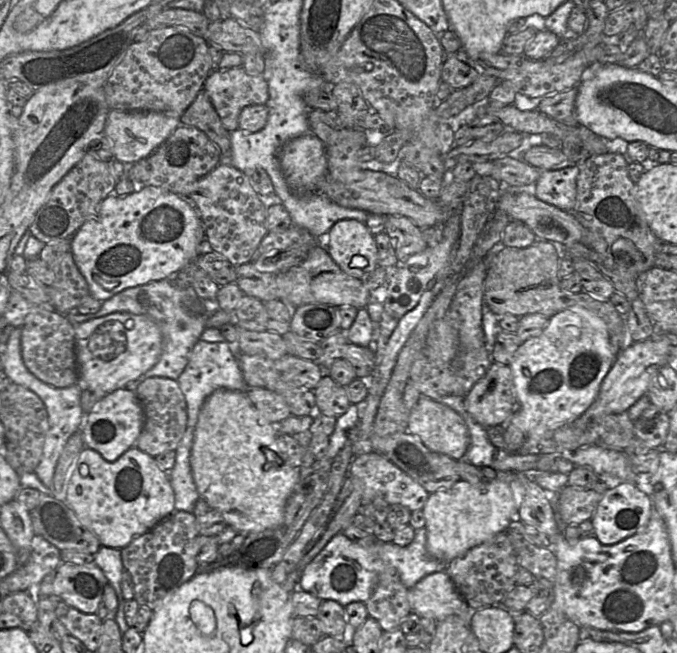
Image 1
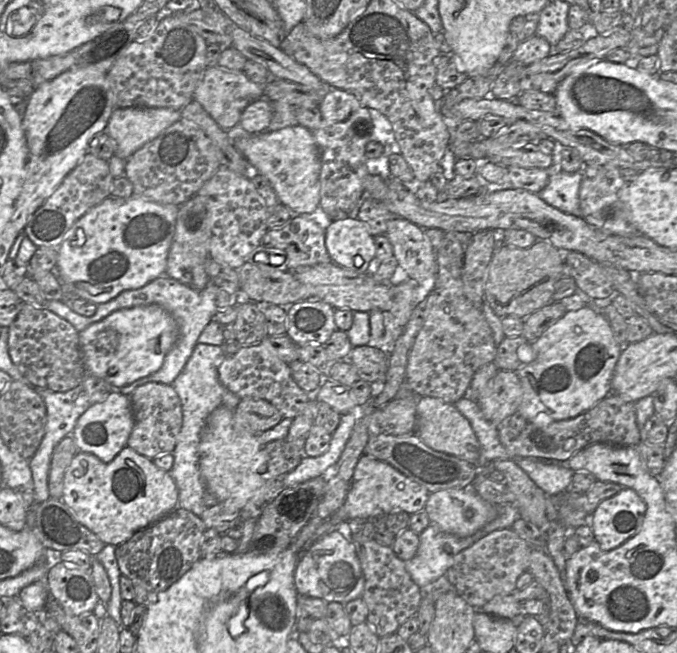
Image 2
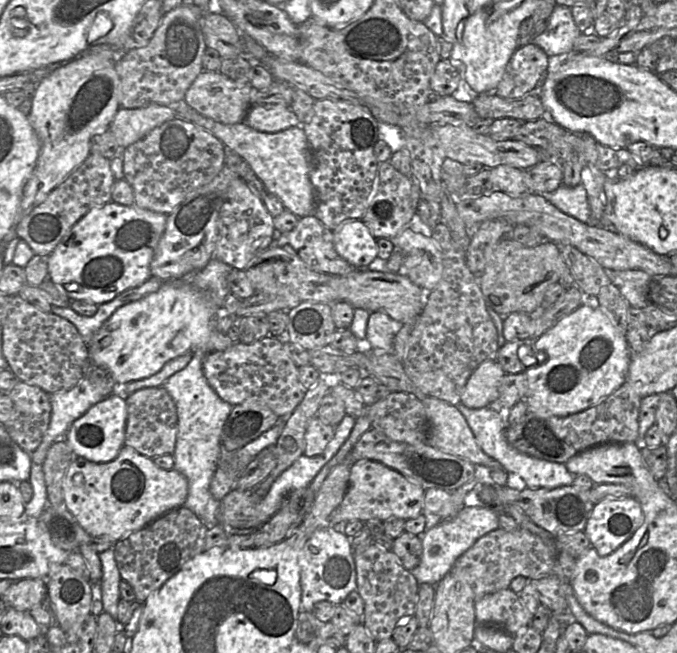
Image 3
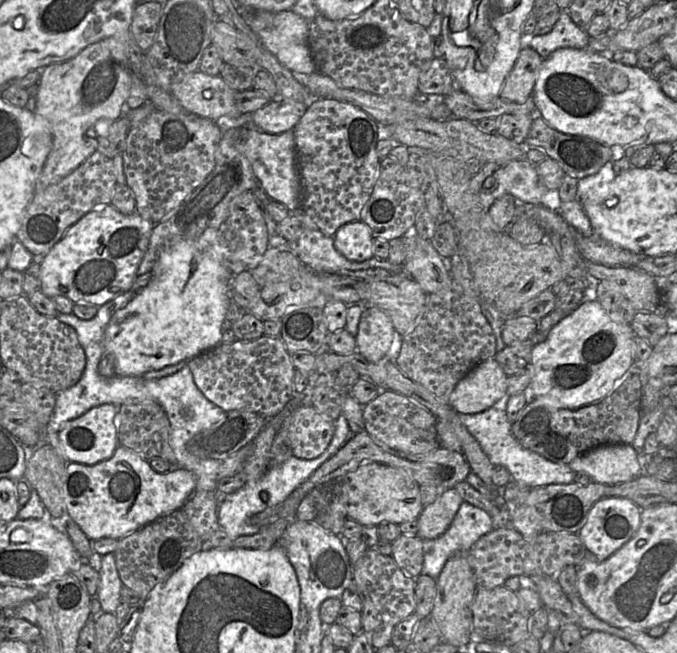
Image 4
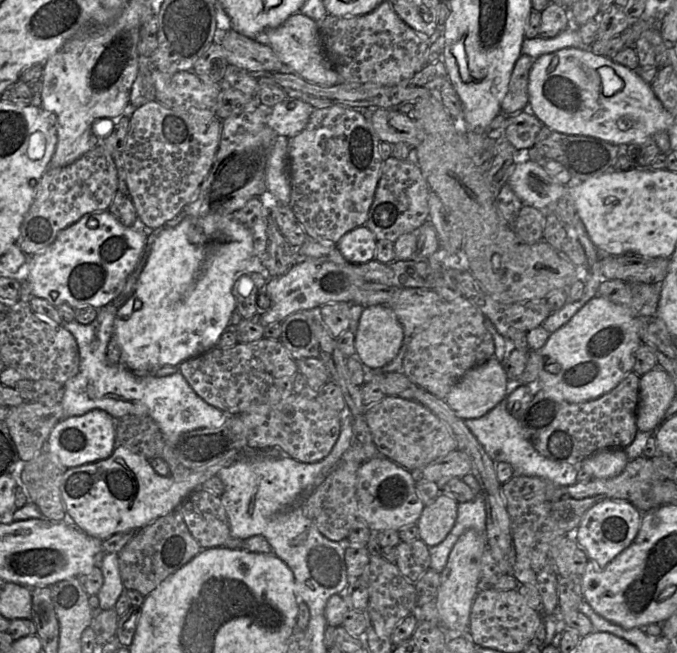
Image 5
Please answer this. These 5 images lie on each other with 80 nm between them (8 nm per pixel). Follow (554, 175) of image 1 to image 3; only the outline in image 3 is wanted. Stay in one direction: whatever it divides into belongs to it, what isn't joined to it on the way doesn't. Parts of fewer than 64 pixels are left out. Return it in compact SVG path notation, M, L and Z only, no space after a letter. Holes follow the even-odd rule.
M584 182L575 187L561 184L556 190L547 193L537 193L563 213L589 225L600 226L592 217Z

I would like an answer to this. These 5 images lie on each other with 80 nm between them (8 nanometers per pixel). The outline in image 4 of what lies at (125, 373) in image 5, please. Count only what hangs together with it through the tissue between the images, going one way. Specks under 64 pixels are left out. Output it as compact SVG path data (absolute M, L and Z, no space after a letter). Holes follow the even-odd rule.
M97 312L91 320L82 320L71 314L57 314L57 319L65 323L77 333L78 340L85 352L86 366L79 381L70 388L56 393L56 404L49 423L46 426L46 437L39 440L33 448L37 449L46 444L52 445L61 455L61 445L58 432L70 420L80 417L93 407L102 404L115 404L117 406L139 404L143 402L156 402L166 412L170 422L170 445L177 458L177 467L193 472L197 478L195 491L214 491L217 488L217 473L220 460L200 459L187 450L188 441L196 434L220 426L226 419L227 412L209 401L196 386L190 368L186 365L178 372L159 379L147 380L142 376L104 377L98 372L98 365L105 354L105 330L113 315L107 312Z

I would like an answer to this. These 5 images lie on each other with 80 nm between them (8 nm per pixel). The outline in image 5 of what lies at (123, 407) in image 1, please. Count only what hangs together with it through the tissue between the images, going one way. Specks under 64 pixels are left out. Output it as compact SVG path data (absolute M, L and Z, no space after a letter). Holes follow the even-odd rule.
M99 409L63 418L53 427L47 439L47 451L56 455L65 469L104 460L111 456L115 447L116 420Z

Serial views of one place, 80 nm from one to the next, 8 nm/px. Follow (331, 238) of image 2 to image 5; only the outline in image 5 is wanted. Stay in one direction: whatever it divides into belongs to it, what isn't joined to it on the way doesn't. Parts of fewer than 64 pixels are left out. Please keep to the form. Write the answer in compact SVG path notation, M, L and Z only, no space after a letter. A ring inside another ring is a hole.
M362 225L344 234L336 245L347 262L364 264L374 259L376 242L371 230Z

